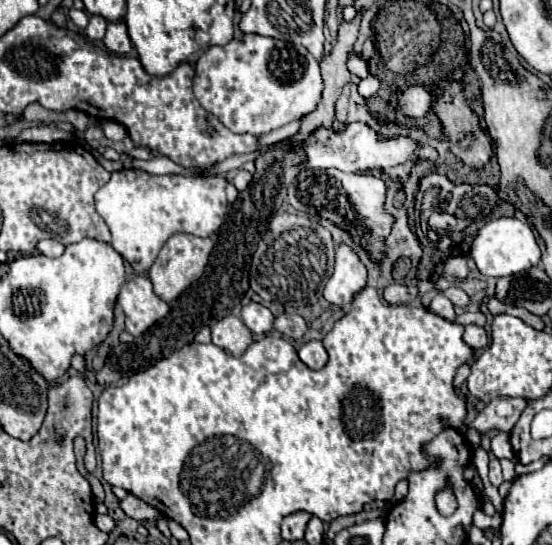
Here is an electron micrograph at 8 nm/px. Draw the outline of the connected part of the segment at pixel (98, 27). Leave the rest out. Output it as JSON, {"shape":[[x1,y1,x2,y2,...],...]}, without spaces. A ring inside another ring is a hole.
{"shape":[[90,16,90,24,86,26,84,34,90,38,90,40,102,40,104,34,106,34,106,20,102,16]]}

